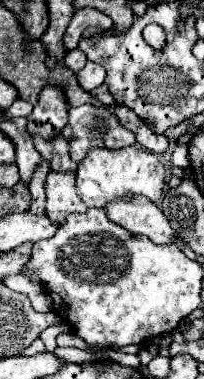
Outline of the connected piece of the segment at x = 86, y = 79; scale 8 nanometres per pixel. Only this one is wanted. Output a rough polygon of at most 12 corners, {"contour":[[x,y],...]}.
{"contour":[[88,64],[76,74],[86,92],[104,84],[106,70]]}

